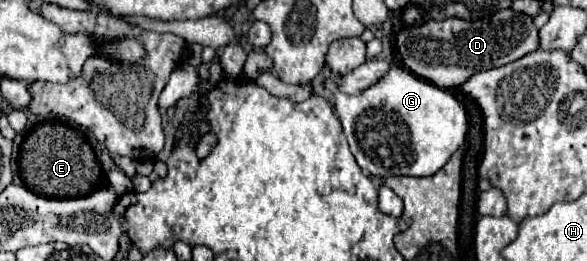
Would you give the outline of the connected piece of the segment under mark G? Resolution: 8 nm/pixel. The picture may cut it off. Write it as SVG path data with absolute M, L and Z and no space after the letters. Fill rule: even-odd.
M392 67L384 79L360 95L338 91L336 113L362 171L382 179L390 175L434 175L456 149L465 145L469 127L466 109L450 91L412 75L404 67Z

